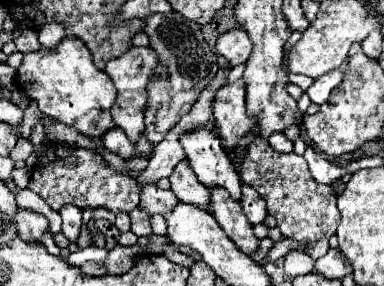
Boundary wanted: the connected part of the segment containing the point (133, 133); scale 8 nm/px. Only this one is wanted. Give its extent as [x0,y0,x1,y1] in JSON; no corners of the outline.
[105,48,167,144]

